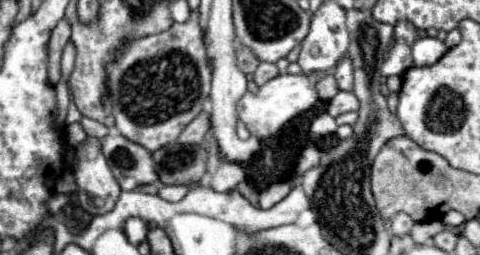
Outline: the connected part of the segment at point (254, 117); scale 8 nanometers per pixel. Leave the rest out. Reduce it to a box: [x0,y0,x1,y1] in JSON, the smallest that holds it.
[238,74,318,138]

